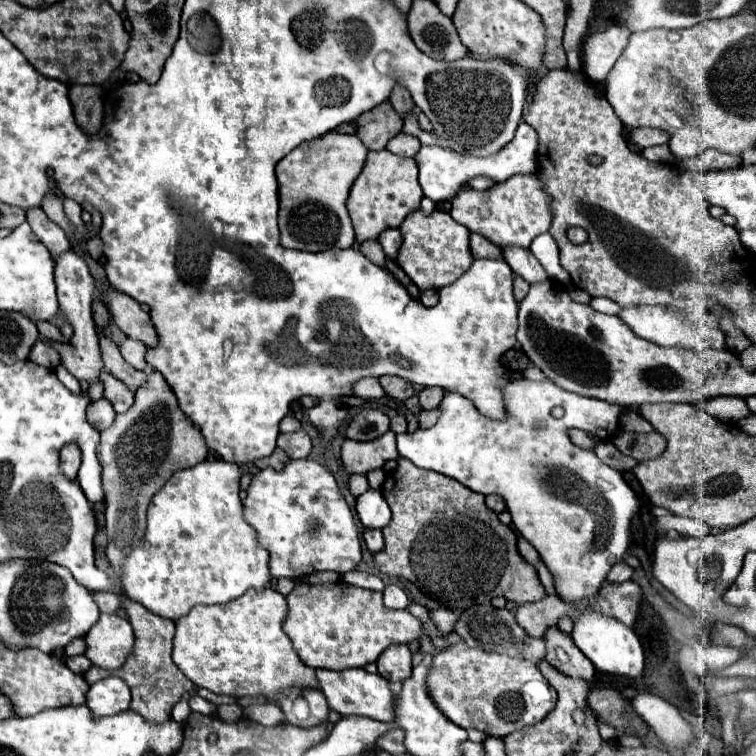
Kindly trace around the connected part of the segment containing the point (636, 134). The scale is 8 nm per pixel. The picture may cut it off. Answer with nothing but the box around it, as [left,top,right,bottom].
[629,128,669,150]

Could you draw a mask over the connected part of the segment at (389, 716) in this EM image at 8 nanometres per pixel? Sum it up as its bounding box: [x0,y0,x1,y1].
[317,668,395,722]

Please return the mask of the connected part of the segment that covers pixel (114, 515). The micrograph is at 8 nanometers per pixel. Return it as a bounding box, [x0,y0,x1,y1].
[99,370,207,572]

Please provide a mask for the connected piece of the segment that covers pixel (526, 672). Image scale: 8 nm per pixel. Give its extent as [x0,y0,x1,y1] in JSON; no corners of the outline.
[427,642,557,738]

